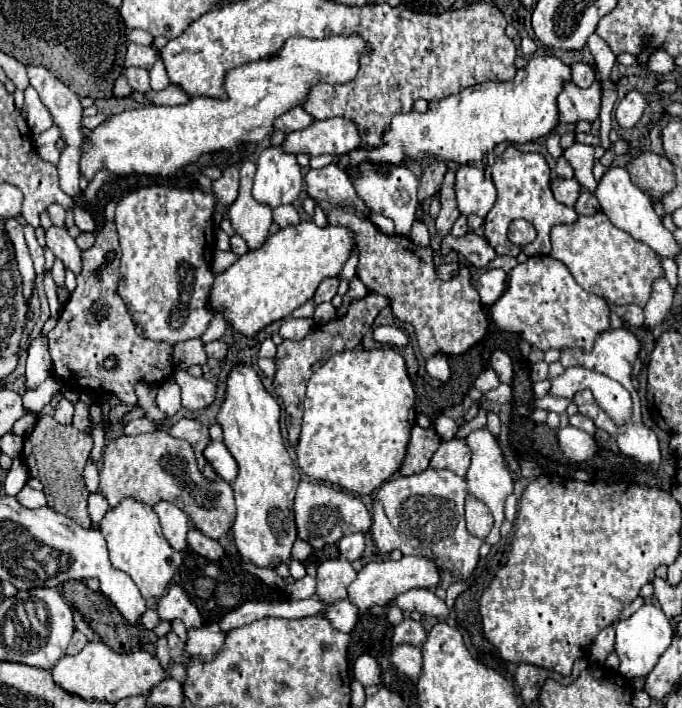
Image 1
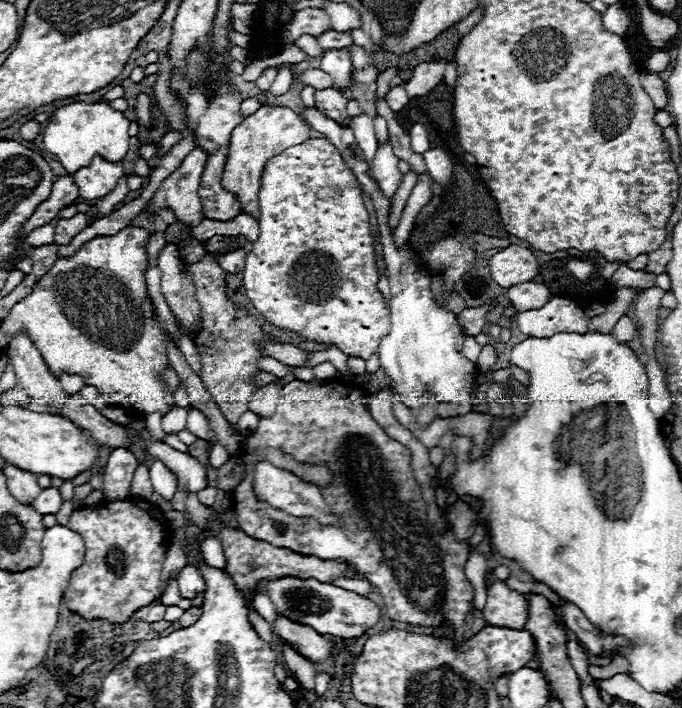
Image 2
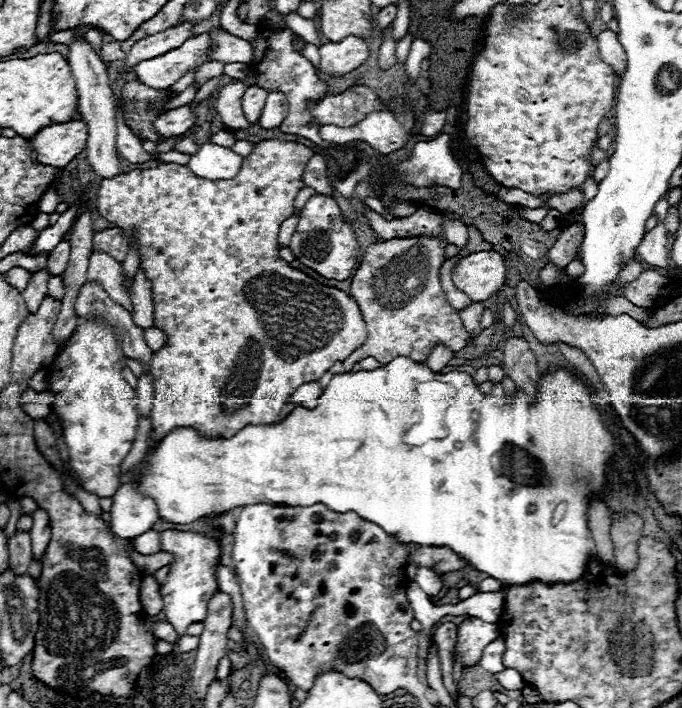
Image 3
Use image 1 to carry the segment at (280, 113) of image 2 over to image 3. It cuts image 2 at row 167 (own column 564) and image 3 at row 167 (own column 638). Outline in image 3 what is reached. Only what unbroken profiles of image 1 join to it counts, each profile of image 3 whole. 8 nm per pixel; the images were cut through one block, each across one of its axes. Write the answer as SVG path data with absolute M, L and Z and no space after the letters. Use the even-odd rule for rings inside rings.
M264 140L258 142L254 152L242 160L240 174L232 180L204 180L190 172L188 166L172 164L172 162L160 162L156 168L146 170L132 170L124 172L114 178L106 178L98 184L96 194L96 208L98 212L110 220L120 230L130 230L132 226L138 230L138 242L140 242L140 260L146 270L146 276L152 282L154 290L154 326L164 330L168 336L166 346L154 352L150 374L154 378L154 406L152 406L152 436L156 440L164 438L170 430L192 426L200 430L206 436L224 436L230 438L238 430L242 430L248 424L272 424L278 420L280 408L284 402L294 394L294 390L306 382L316 382L330 370L334 362L344 362L356 348L360 348L366 342L366 322L360 314L360 308L356 300L332 286L324 286L318 280L310 278L308 274L292 268L286 260L280 258L280 244L278 244L278 230L280 224L292 214L294 210L294 198L304 186L302 174L308 164L308 160L314 156L310 148L296 142L280 142L280 140Z

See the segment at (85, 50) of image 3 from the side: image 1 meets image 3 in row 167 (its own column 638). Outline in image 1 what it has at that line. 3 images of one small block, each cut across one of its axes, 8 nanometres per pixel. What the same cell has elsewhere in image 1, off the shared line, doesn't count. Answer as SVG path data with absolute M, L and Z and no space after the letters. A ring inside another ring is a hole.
M638 90L628 92L616 106L616 120L622 128L632 128L646 108L646 98Z

